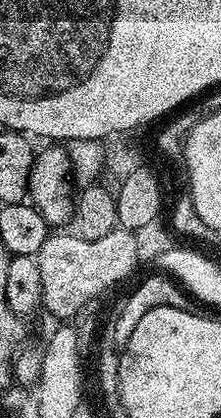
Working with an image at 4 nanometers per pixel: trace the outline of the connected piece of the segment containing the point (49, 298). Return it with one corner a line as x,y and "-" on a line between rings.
116,229
113,233
105,233
105,237
97,237
97,241
89,241
88,239
80,239
78,234
70,233
71,235
59,235
63,233
48,234
45,245
41,245
37,260
41,273
41,293
43,294
42,310
47,310
49,314
56,315
59,321
71,321
76,314
83,307
83,303
90,301
90,299
98,299
103,295
102,291
107,291
110,287
115,287
135,266
139,263
139,243
137,240
136,232
128,231
126,229

